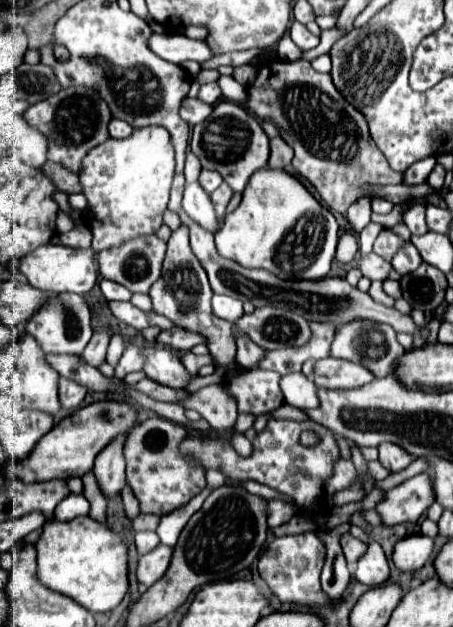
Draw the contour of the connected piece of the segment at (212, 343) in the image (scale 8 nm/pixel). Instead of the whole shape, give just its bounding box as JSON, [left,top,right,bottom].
[150,224,236,366]

